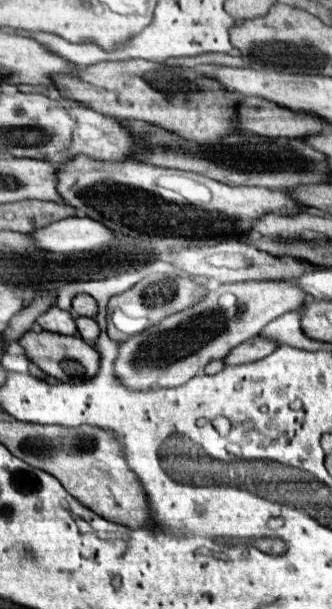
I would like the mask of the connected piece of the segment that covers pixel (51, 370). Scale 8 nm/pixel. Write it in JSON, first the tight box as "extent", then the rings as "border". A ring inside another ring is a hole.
{"extent":[20,331,100,383],"border":[[[28,331],[22,337],[20,345],[26,349],[28,359],[32,359],[48,377],[54,377],[58,381],[78,383],[84,379],[92,379],[98,373],[98,365],[100,365],[98,351],[78,335],[66,337],[66,335],[58,335],[58,333],[50,333],[50,331],[40,331],[40,333]]]}

